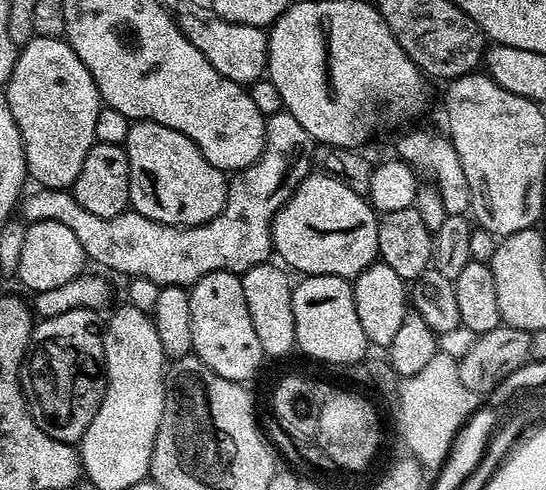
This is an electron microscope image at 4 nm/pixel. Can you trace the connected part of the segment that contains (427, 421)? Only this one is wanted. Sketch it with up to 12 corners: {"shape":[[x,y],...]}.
{"shape":[[437,351],[401,379],[411,455],[438,468],[479,409],[459,361]]}

